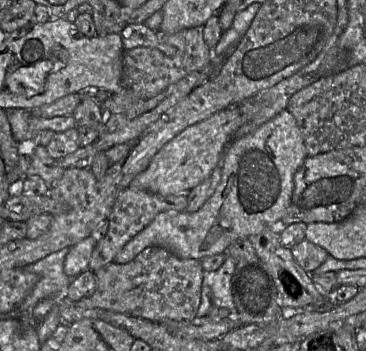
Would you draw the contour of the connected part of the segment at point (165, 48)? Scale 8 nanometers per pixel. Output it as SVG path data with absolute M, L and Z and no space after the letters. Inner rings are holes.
M144 24L128 25L119 35L124 50L131 50L137 47L153 48L168 57L173 57L177 53L177 49L174 46L162 42L161 35L148 29Z

